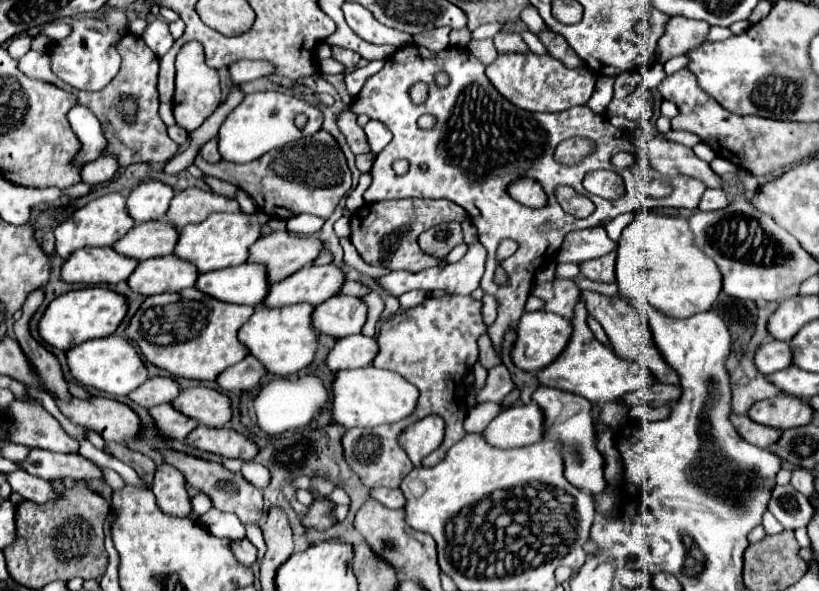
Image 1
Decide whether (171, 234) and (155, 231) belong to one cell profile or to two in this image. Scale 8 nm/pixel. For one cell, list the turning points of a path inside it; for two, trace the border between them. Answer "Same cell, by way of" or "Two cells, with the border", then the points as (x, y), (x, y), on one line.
Same cell, by way of (163, 234)

